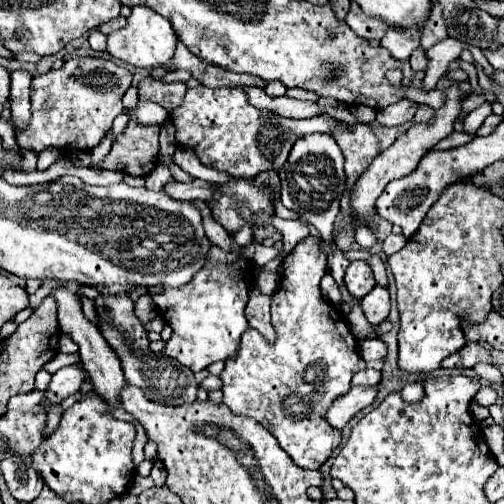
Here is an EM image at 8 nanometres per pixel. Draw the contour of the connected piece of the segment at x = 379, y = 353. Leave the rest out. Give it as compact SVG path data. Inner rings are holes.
M375 338L375 340L365 340L365 342L359 344L359 350L361 350L361 356L363 356L365 362L369 362L369 360L379 360L379 358L385 358L385 354L387 354L387 344L385 344L383 340L379 340L379 338Z

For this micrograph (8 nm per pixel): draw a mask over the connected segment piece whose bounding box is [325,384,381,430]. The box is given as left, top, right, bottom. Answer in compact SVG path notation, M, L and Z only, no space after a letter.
M381 384L369 386L369 388L365 388L365 386L351 386L351 390L349 390L345 396L337 398L337 400L333 402L333 406L329 408L329 412L325 414L327 422L329 422L333 428L339 428L339 430L345 428L345 424L347 424L359 410L363 410L363 408L367 408L367 406L373 404L373 400L375 400L375 396L377 396L379 390L381 390Z

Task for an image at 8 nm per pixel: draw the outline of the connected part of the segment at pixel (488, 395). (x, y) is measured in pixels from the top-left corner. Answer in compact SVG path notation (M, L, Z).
M485 384L485 386L481 386L481 390L475 394L475 402L477 404L481 404L481 406L491 406L491 404L495 404L497 402L497 392L489 386L489 384Z

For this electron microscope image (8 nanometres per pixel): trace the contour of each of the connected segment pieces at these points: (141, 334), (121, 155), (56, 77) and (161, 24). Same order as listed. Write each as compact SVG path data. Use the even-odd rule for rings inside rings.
M119 294L119 296L99 296L95 300L95 310L101 320L101 334L109 342L109 346L115 350L115 354L121 360L125 380L147 394L153 402L167 404L167 406L179 406L185 402L193 402L197 398L197 380L193 372L185 366L181 366L177 360L155 354L149 350L149 338L147 332L141 328L139 318L133 312L133 302L129 296Z
M131 112L123 134L113 142L111 152L99 162L101 170L117 170L131 176L147 176L157 166L159 124L141 124Z
M91 56L71 58L59 70L49 70L47 74L35 76L31 82L33 118L31 118L31 124L27 126L27 130L19 132L17 144L21 148L29 148L35 152L41 152L49 146L55 146L55 148L63 150L65 154L75 154L79 150L91 150L93 146L97 146L101 142L105 132L111 128L113 118L123 112L121 98L123 98L125 90L129 88L129 84L131 84L131 72L127 68L121 68L109 60L91 58Z
M135 6L131 16L127 18L127 26L111 32L107 40L107 52L113 58L119 58L123 62L129 62L137 68L155 68L155 66L165 66L177 48L177 36L175 30L171 28L171 22L159 14L155 14L147 6Z

